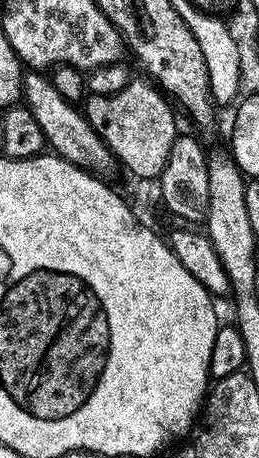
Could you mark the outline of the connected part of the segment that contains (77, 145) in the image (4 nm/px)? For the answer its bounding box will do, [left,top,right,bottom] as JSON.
[23,70,114,174]

